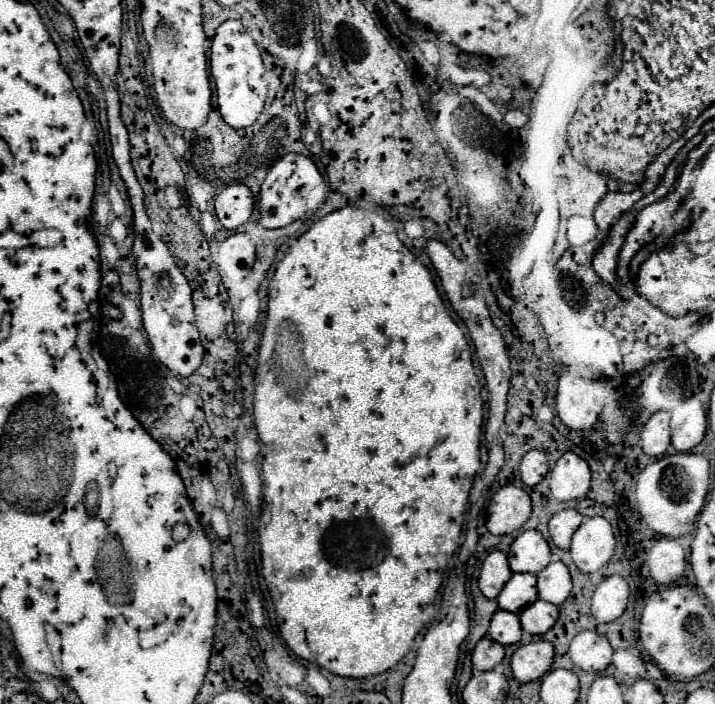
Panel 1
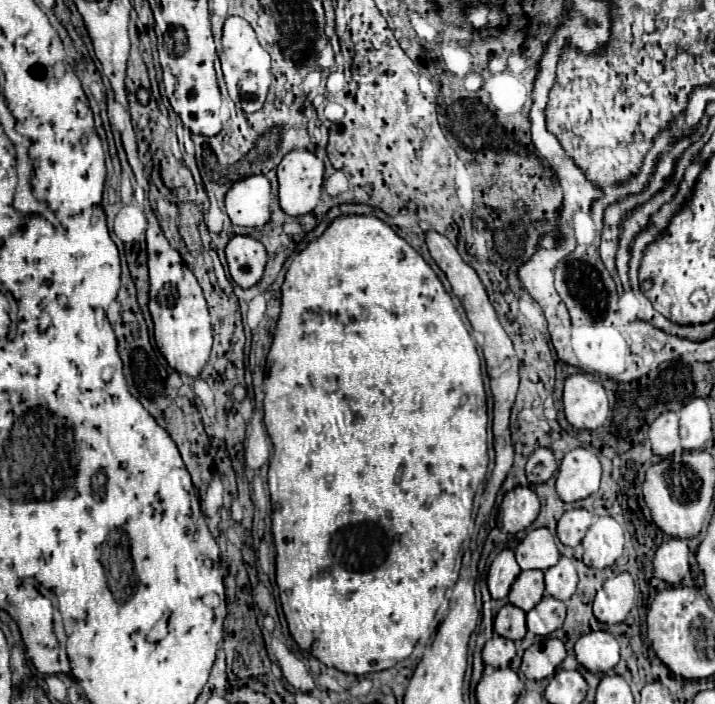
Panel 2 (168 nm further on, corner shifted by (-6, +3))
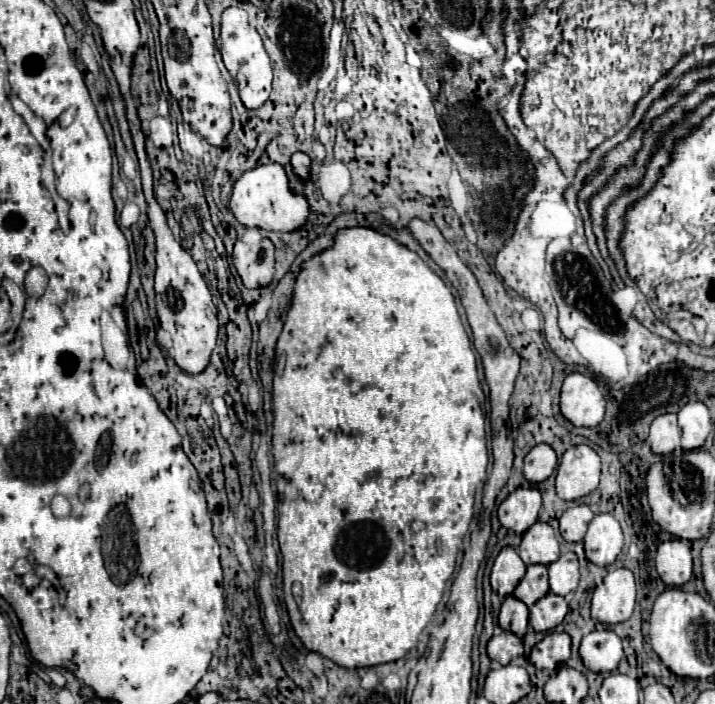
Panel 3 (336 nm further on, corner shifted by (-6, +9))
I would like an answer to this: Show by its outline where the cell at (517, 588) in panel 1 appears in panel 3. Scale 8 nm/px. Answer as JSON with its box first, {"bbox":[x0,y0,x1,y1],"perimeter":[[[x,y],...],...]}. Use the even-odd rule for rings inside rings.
{"bbox":[514,564,550,608],"perimeter":[[[532,564],[532,566],[528,566],[524,578],[520,580],[518,588],[514,590],[514,596],[530,608],[536,600],[546,596],[548,592],[550,592],[550,588],[548,588],[548,568],[544,564]]]}

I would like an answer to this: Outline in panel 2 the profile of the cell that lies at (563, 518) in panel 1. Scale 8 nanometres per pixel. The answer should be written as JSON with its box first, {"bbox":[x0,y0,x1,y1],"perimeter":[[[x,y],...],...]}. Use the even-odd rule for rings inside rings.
{"bbox":[558,508,592,548],"perimeter":[[[574,508],[574,510],[564,512],[562,518],[558,520],[558,538],[560,538],[560,542],[564,546],[576,548],[582,542],[590,524],[592,524],[592,514],[584,508]]]}

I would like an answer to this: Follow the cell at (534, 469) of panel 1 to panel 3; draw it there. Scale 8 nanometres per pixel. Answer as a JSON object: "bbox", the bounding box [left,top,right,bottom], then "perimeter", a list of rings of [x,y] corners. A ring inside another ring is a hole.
{"bbox":[524,444,556,482],"perimeter":[[[536,444],[524,458],[524,476],[528,482],[544,482],[556,468],[556,452],[548,444]]]}

